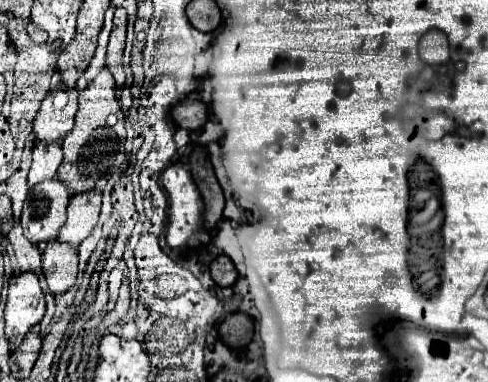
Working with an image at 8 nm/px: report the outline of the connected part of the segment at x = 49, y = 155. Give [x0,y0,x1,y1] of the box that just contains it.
[27,143,63,187]

